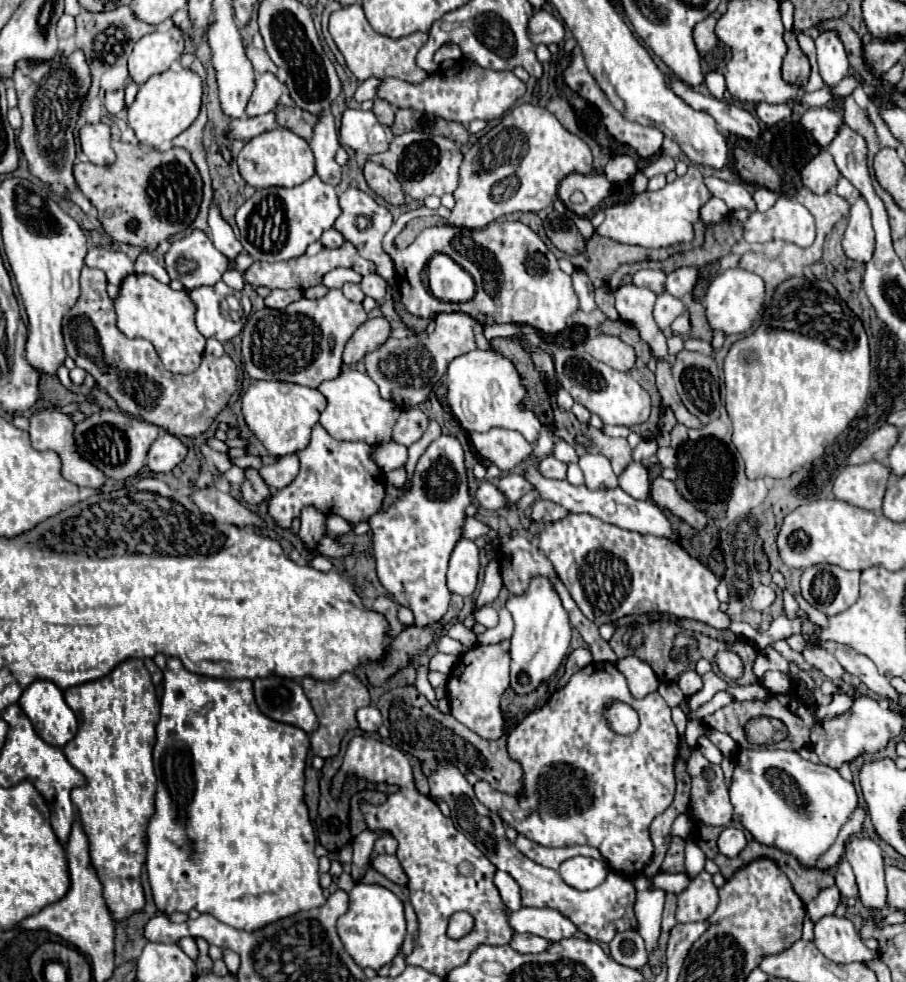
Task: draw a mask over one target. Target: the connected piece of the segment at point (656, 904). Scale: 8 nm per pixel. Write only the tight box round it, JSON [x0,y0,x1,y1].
[630,875,664,953]

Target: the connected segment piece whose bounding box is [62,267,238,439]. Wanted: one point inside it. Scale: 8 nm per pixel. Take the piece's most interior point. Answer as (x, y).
(129, 370)

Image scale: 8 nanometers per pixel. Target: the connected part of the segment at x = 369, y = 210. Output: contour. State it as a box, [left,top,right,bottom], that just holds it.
[334,187,396,281]

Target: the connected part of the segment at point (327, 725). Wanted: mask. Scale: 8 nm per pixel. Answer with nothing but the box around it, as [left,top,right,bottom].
[302,673,370,757]

